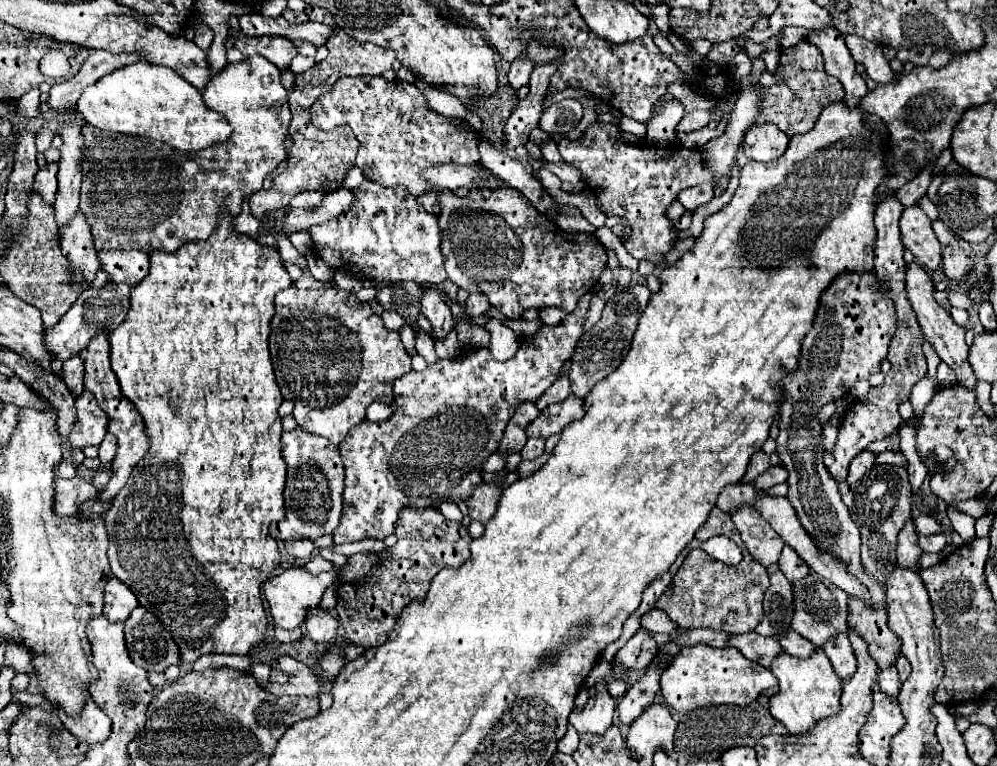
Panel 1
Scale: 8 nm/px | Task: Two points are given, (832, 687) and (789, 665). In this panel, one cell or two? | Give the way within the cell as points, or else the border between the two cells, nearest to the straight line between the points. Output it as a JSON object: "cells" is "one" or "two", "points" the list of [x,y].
{"cells":"one","points":[[825,682]]}

